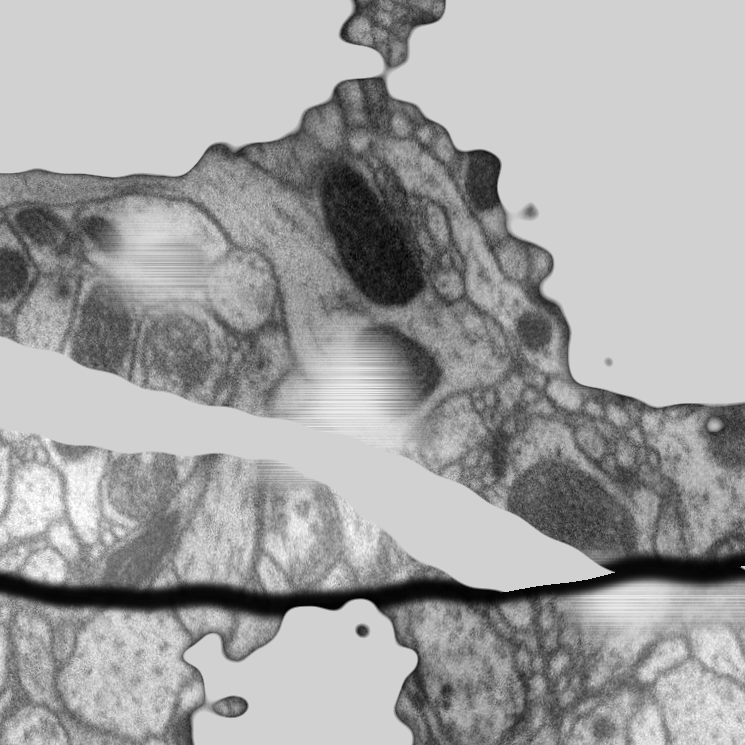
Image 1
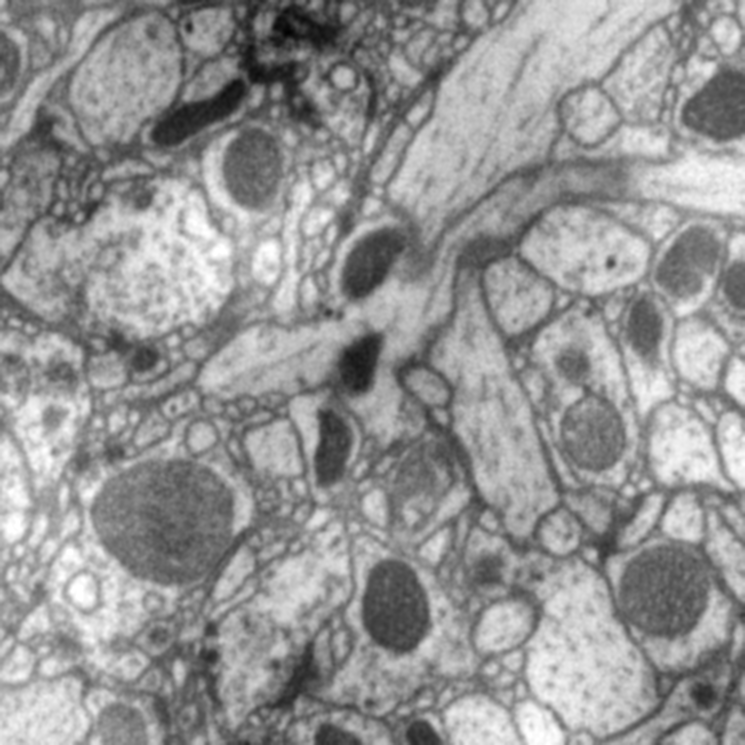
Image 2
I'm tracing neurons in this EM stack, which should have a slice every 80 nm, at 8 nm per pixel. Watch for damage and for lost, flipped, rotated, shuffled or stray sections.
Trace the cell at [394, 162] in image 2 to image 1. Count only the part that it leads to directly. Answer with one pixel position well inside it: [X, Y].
[350, 90]

